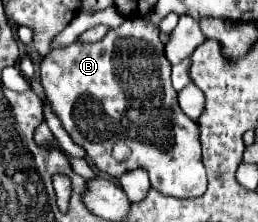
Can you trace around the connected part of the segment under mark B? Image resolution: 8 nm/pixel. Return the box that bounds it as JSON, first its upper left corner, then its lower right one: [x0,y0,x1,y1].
[41,18,207,198]

